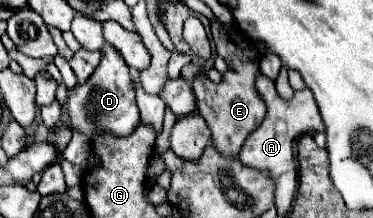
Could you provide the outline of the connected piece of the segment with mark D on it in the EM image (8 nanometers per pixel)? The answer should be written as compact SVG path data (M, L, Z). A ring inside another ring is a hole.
M105 44L101 50L103 60L93 76L85 84L77 84L65 102L69 126L85 134L89 140L93 140L97 134L111 134L119 138L129 136L141 120L139 108L135 104L135 82L129 74L129 66L125 60L121 60L121 54L111 48L111 44Z

